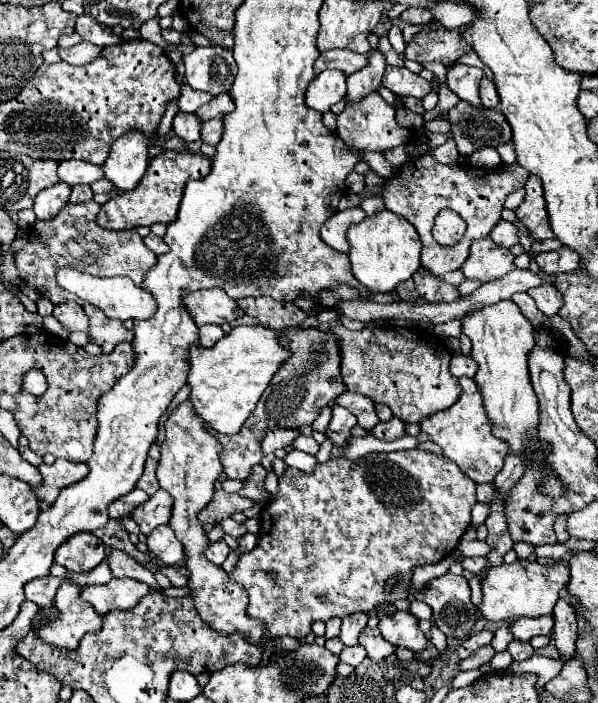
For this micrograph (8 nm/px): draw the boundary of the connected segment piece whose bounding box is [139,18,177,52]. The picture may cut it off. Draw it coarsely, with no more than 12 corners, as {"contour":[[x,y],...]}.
{"contour":[[157,18],[149,20],[141,30],[141,38],[163,46],[167,52],[177,50],[163,38]]}

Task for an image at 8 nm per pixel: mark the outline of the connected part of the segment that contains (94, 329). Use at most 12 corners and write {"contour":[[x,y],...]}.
{"contour":[[85,302],[91,342],[111,352],[119,342],[131,342],[133,332],[121,320],[107,318]]}

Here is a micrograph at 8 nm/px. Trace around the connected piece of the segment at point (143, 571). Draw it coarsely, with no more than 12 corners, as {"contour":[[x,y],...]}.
{"contour":[[111,550],[115,578],[133,578],[161,590],[155,576],[121,550]]}

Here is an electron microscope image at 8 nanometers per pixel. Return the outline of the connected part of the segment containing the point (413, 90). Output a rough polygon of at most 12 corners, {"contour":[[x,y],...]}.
{"contour":[[387,66],[383,86],[393,94],[423,98],[431,84],[411,70]]}

